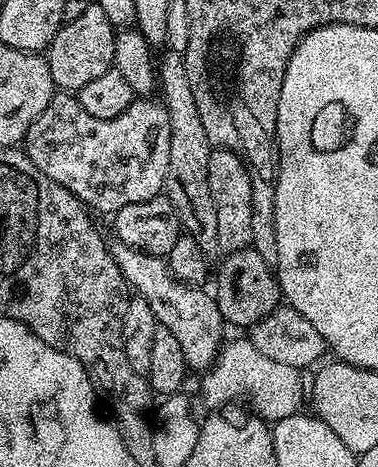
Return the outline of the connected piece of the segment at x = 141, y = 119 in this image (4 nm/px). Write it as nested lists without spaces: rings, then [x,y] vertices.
[[[66,92],[55,93],[54,99],[36,116],[24,139],[24,152],[56,184],[68,188],[91,211],[113,216],[128,204],[140,204],[163,193],[168,172],[170,121],[166,107],[158,100],[136,100],[120,116],[112,120],[96,120],[80,108],[77,97]]]

